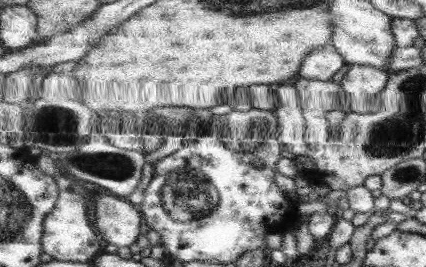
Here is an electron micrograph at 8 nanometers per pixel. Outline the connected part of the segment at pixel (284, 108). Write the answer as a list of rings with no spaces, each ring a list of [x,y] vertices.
[[[283,82],[276,89],[277,109],[279,116],[279,137],[284,147],[295,156],[306,155],[306,120],[301,108],[297,86],[291,82]]]

